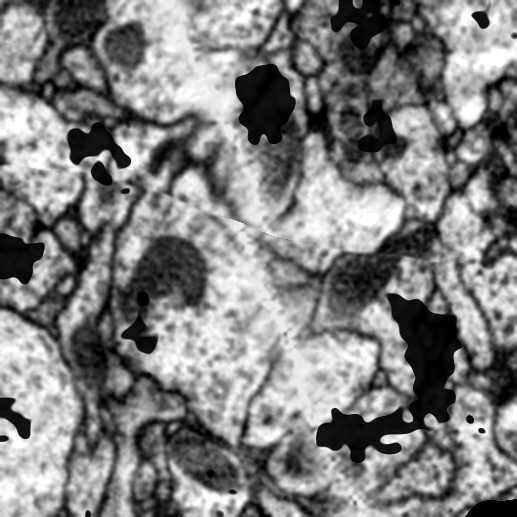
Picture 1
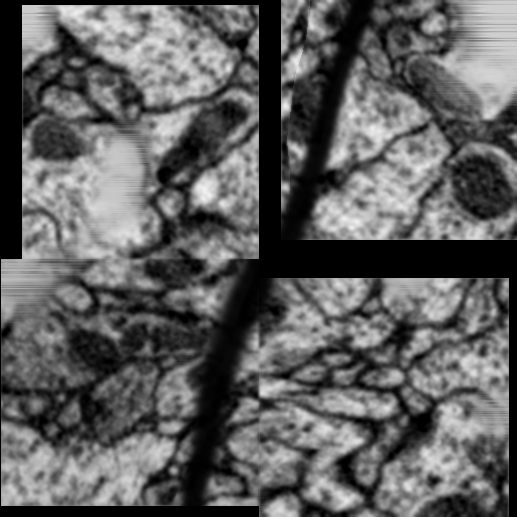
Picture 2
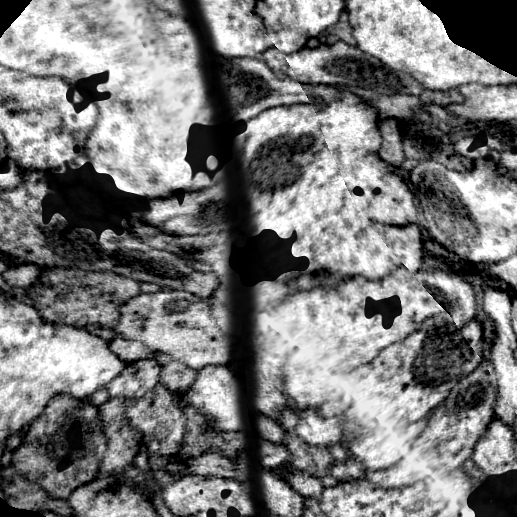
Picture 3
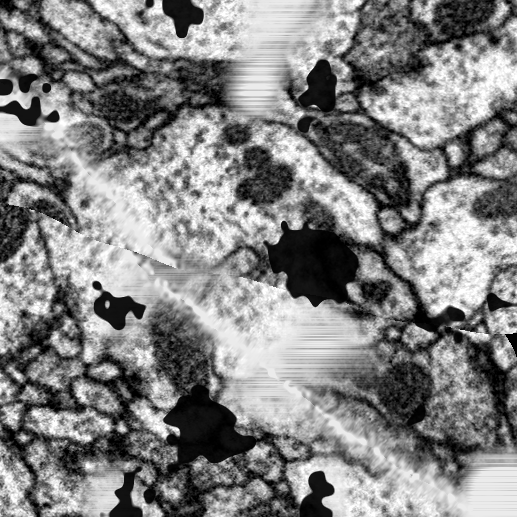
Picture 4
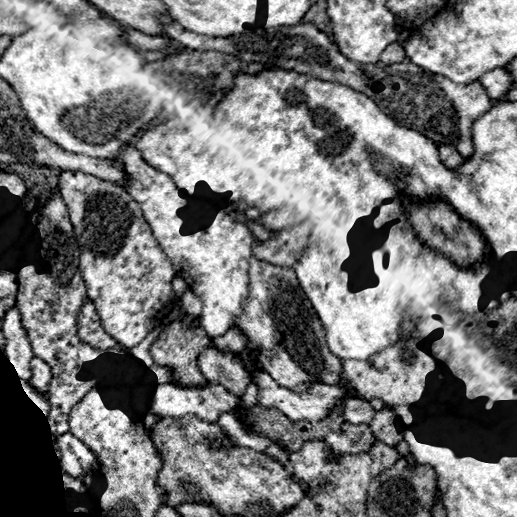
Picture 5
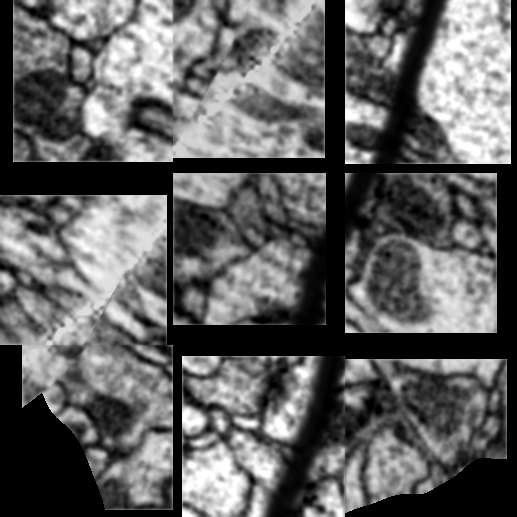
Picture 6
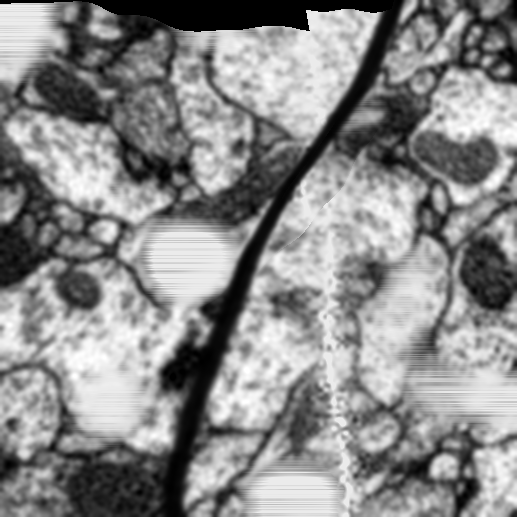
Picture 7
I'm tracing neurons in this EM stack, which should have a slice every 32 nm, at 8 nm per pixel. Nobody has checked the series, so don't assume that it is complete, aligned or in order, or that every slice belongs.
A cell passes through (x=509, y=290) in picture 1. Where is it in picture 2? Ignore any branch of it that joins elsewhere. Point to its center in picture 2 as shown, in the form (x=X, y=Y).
(x=329, y=438)

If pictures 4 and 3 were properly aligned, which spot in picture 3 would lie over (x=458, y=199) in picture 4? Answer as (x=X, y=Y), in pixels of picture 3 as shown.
(x=187, y=56)

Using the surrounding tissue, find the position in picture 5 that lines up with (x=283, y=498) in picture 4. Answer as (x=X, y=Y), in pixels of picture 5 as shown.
(x=404, y=460)

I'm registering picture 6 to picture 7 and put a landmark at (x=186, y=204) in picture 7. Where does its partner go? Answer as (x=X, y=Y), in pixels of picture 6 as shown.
(x=362, y=47)

